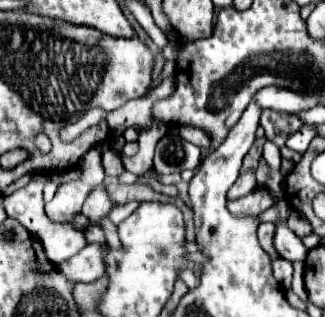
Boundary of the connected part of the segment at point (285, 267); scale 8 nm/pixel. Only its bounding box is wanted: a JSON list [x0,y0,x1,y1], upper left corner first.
[272,259,292,289]

